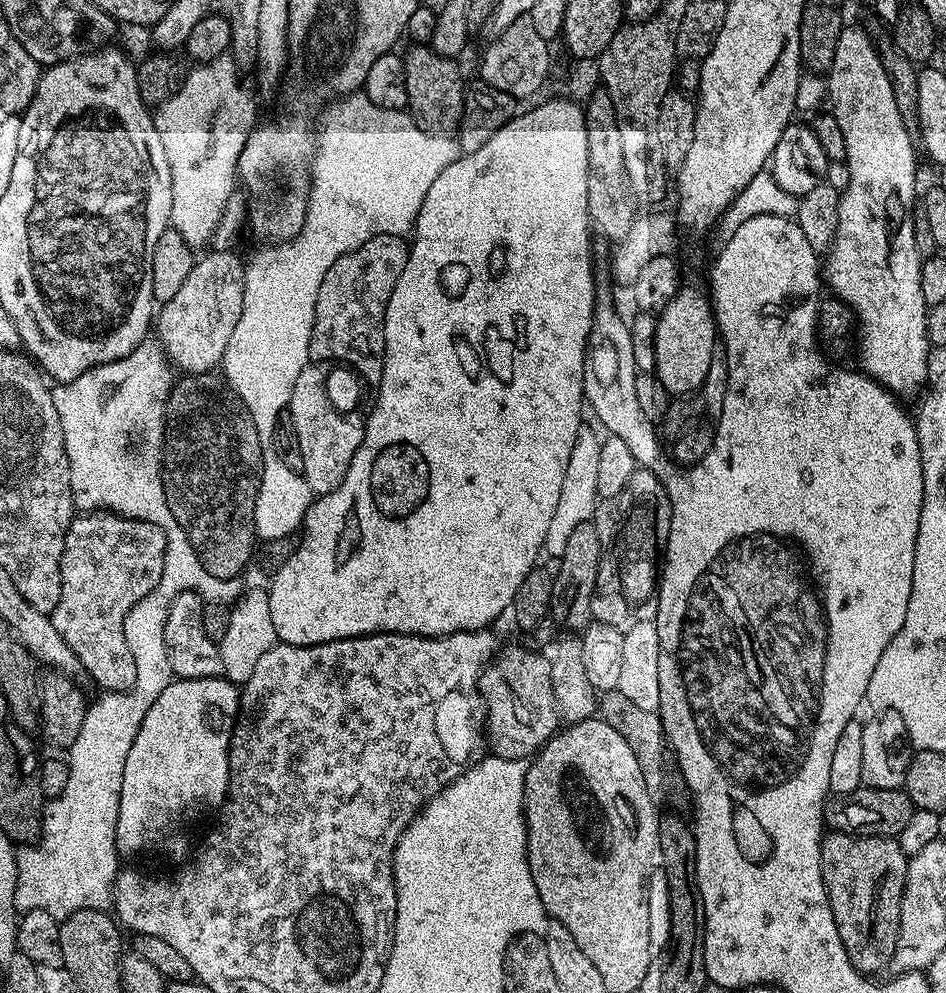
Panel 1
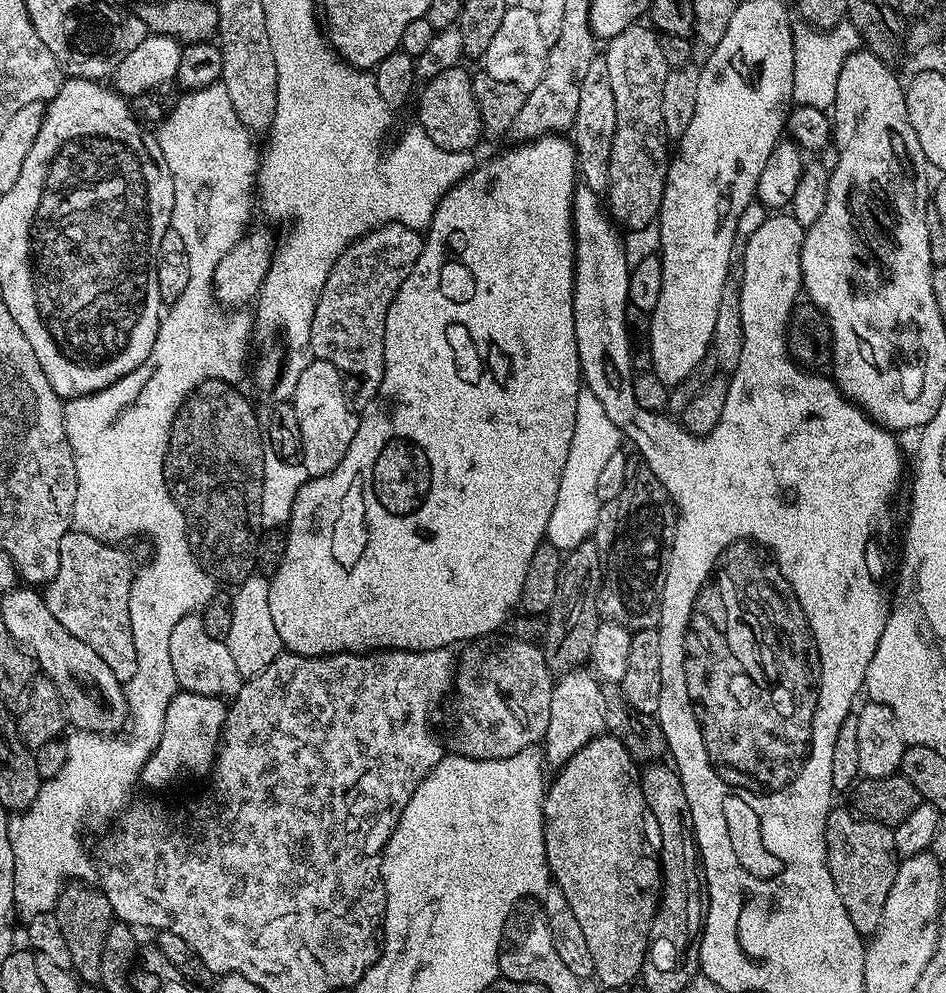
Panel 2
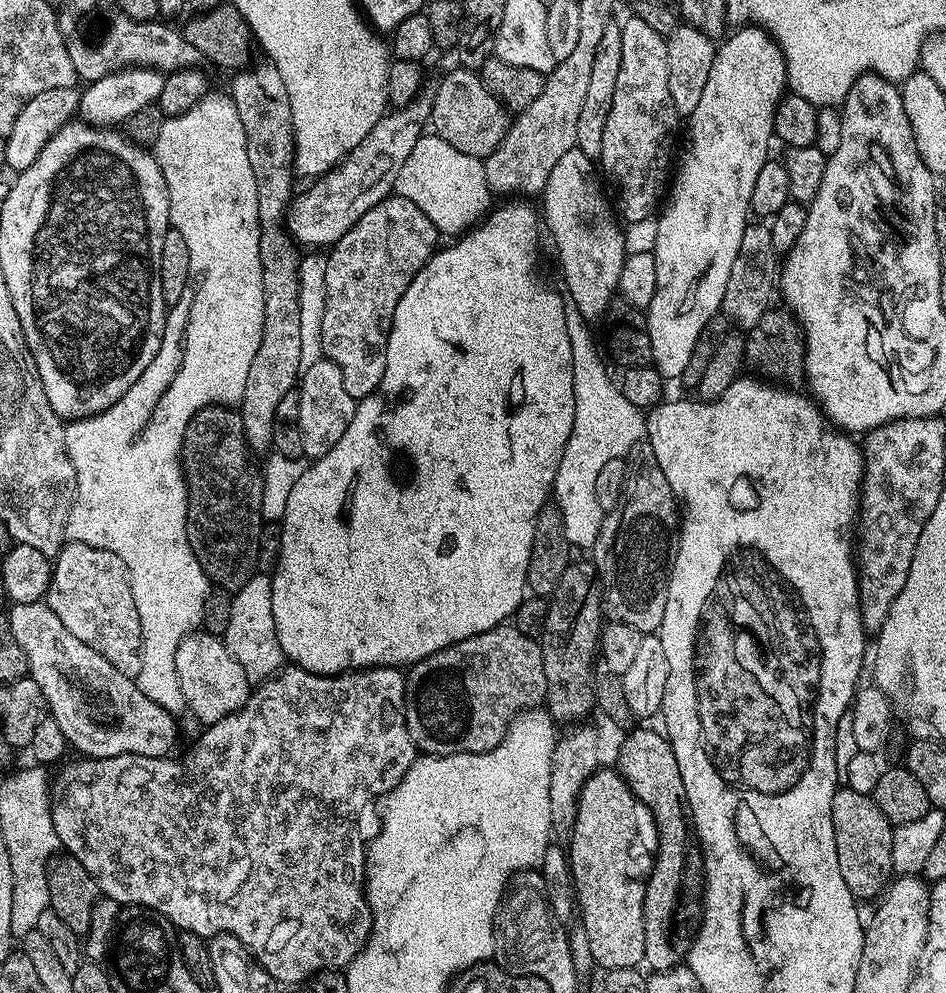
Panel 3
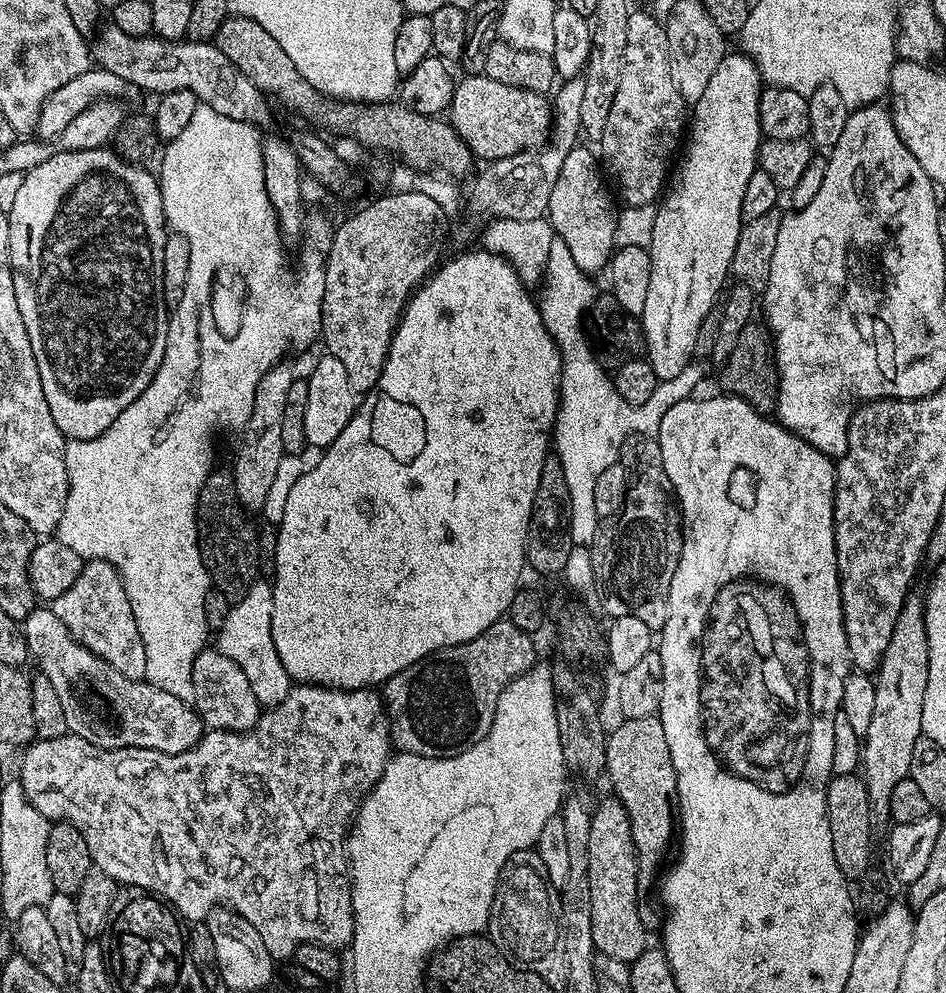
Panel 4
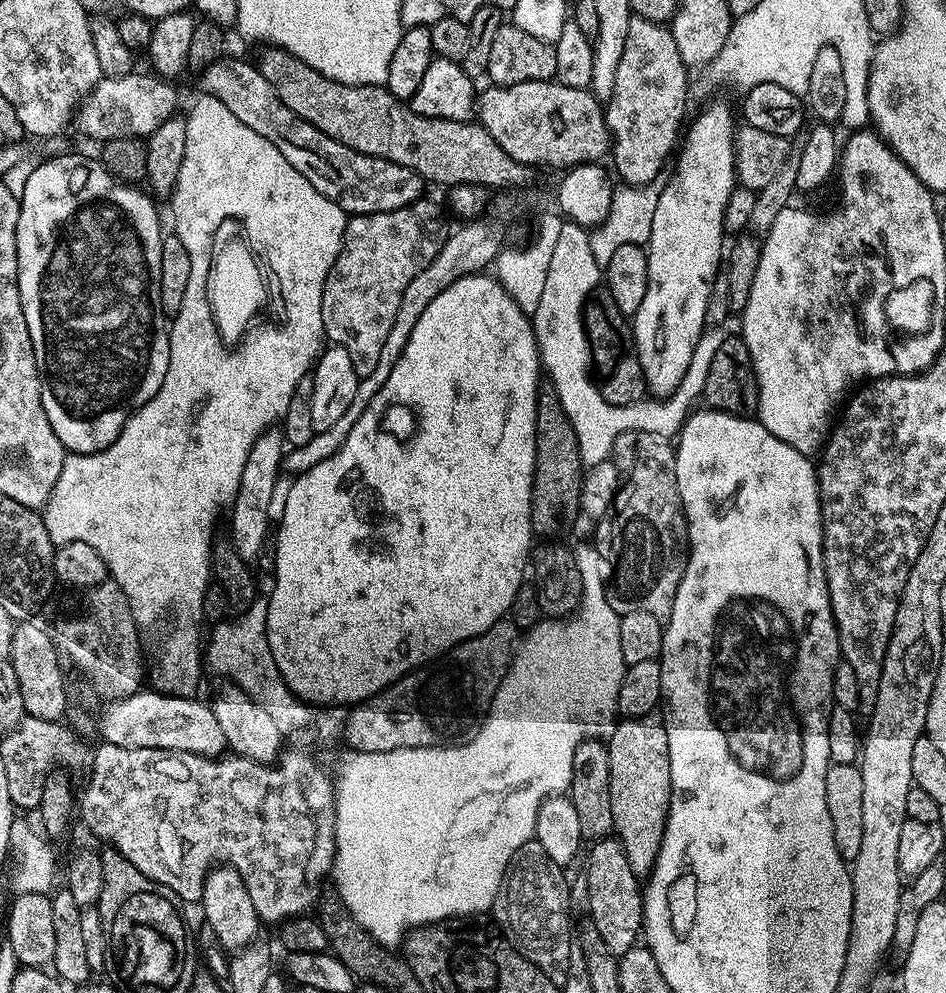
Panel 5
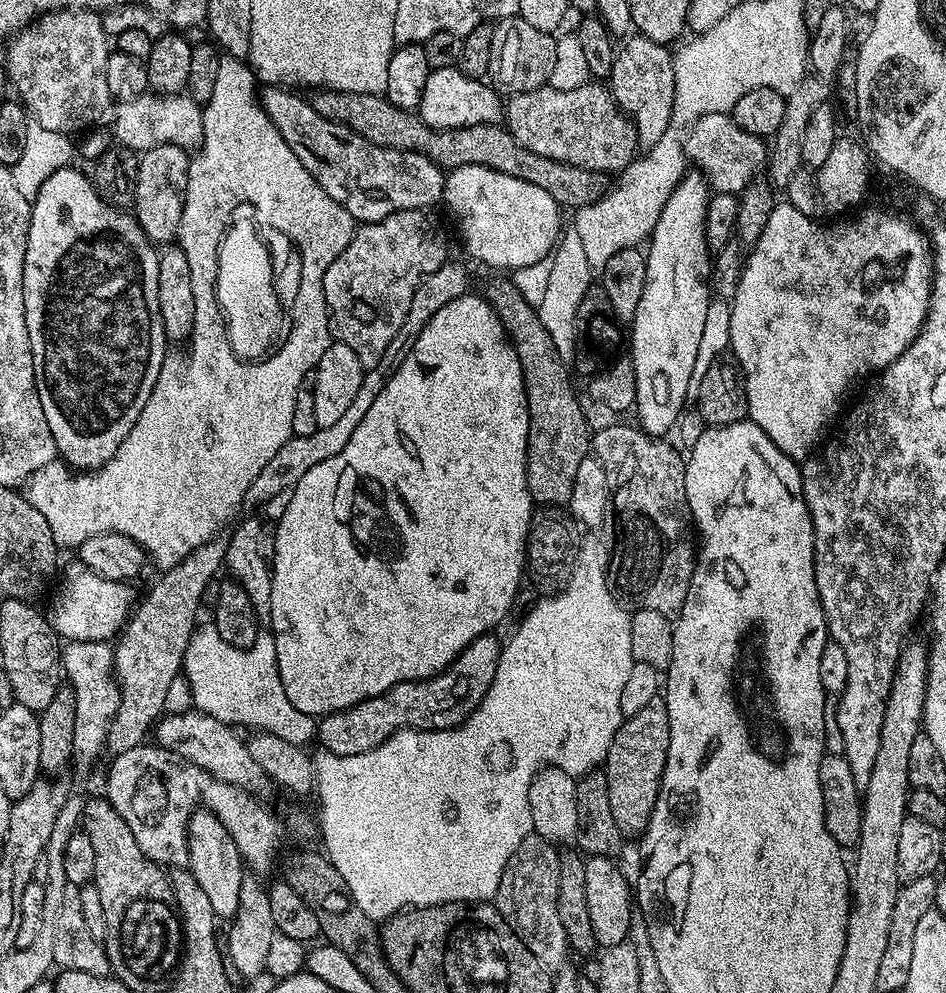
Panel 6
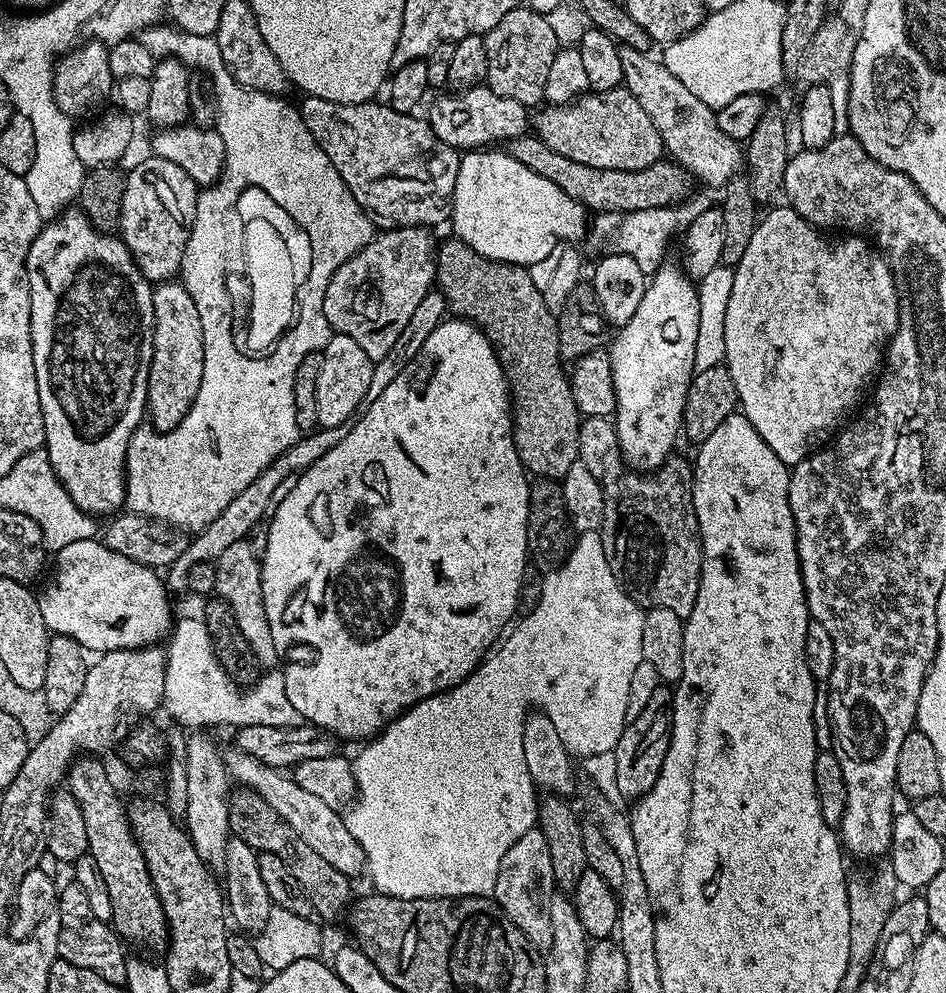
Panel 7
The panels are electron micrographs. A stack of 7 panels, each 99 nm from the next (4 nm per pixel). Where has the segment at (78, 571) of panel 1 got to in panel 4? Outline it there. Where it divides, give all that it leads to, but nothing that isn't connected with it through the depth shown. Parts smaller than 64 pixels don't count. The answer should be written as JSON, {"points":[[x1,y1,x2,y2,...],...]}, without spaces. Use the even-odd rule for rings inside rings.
{"points":[[88,560,74,586,51,601,50,607,82,647,98,654,98,658,114,666,114,670,126,678,137,682,144,680,146,646,142,646,142,634,138,634,138,622,134,622,134,610,130,610,126,586,113,564,105,560]]}

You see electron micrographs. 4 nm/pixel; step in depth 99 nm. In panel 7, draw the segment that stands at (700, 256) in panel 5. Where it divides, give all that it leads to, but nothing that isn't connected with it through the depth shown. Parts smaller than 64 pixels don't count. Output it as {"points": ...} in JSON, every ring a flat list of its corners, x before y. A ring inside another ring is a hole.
{"points":[[665,262,650,276,648,289,634,310,634,318,619,329,616,341,610,344,612,365,614,366,614,390,616,410,614,427,618,434,617,444,625,463,641,472,651,472,662,466,662,462,673,455,676,435,679,437,684,422,686,394,696,372,694,366,694,342,698,339,698,294,697,285,683,267,676,268]]}

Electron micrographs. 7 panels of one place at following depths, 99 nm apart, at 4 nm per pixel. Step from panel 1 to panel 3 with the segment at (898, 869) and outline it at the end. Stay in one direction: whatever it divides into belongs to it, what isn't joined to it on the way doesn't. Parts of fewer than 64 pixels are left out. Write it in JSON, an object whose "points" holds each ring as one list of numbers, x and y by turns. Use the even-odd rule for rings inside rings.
{"points":[[837,787,832,803,834,846,838,850,838,870,857,901,875,901,887,889,894,873,890,862,890,842,894,825,878,810,867,791]]}

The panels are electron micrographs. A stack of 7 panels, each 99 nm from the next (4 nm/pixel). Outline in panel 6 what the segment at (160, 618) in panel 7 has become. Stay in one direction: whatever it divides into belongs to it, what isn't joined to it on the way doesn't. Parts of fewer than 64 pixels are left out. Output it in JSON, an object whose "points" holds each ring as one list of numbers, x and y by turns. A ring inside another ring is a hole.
{"points":[[80,570,77,576,70,577,61,586,60,593,52,604,50,621,57,637,68,642,74,640,111,641,127,624,134,608,132,592,128,588,131,587,123,580,107,580,93,572]]}

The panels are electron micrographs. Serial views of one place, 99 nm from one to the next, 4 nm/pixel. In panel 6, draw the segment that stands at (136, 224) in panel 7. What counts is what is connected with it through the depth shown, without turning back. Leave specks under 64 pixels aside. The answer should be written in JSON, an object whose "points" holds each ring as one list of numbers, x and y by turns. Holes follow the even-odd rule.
{"points":[[173,144,154,146,140,156,136,195,134,197,134,215,148,239,157,246,168,246,177,239,184,209,184,191,188,185,187,151]]}

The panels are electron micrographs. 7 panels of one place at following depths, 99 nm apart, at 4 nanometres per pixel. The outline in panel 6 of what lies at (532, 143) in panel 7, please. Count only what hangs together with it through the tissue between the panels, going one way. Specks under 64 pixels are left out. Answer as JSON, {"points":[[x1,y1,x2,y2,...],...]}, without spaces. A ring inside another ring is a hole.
{"points":[[327,90,317,91,315,95,310,101,318,114,345,124,350,130,378,146,394,148,397,152,420,152,445,170,473,164,510,174,512,178,522,178,522,182,534,182,534,186,546,190,546,194,550,194,550,198,554,198,554,202,558,202,564,210,575,210,598,202,610,187,609,177,605,173,582,170,554,158,542,158,542,154,534,154,534,150,522,146,522,142,514,139,508,133,507,127,500,124,440,130,426,126,426,122,420,119,416,112,407,112,394,106,383,95]]}

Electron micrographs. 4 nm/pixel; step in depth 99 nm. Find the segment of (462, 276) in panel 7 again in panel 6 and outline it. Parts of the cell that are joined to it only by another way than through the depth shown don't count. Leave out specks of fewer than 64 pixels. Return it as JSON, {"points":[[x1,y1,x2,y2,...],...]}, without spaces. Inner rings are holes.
{"points":[[511,279,496,280,486,291,486,299,491,308,498,314,508,331,508,338,516,348,522,366,522,378,528,403,528,492,536,506,567,505,570,494,574,491,574,478,578,474,578,465,582,458,590,455,590,428,584,417,584,408,576,397,576,388,568,377,568,364,561,359,546,327,539,321,539,314,530,302,519,293]]}

